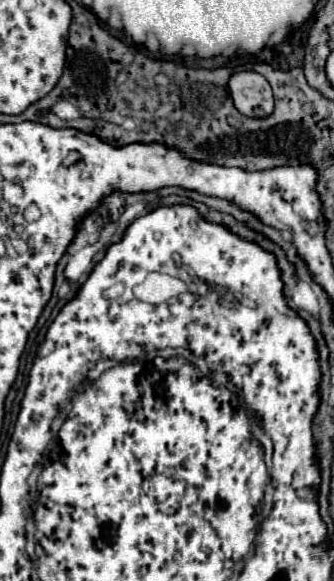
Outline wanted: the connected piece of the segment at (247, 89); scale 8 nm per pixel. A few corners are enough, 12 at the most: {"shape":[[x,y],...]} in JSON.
{"shape":[[255,71],[229,79],[235,108],[247,117],[269,117],[273,93]]}

